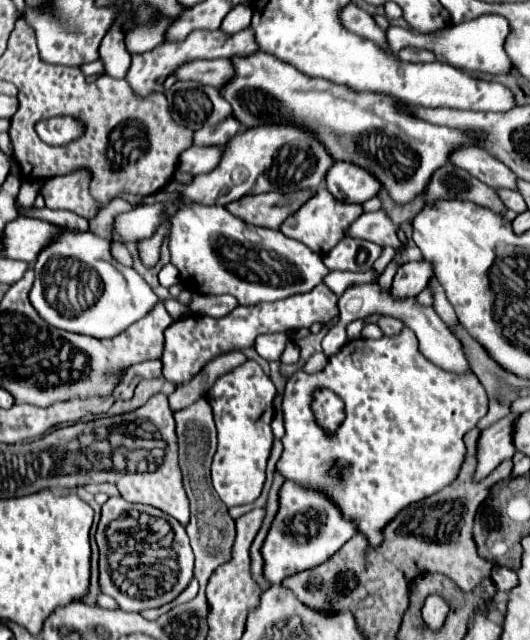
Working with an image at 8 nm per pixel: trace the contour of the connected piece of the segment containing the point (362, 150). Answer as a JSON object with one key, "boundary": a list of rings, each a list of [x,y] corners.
{"boundary":[[[256,51],[246,57],[236,55],[230,61],[234,67],[234,75],[218,91],[232,105],[232,117],[240,121],[244,129],[252,129],[256,125],[272,125],[272,123],[276,125],[288,123],[306,129],[308,133],[316,135],[316,139],[326,147],[328,155],[334,161],[348,161],[352,165],[366,169],[372,177],[376,177],[396,205],[406,205],[414,201],[426,189],[430,175],[438,167],[442,167],[456,149],[478,145],[482,141],[476,133],[468,135],[468,129],[434,125],[416,115],[410,115],[408,105],[404,105],[402,101],[390,95],[366,93],[366,91],[360,93],[360,91],[352,91],[346,85],[336,85],[328,79],[310,77],[264,51]]]}

